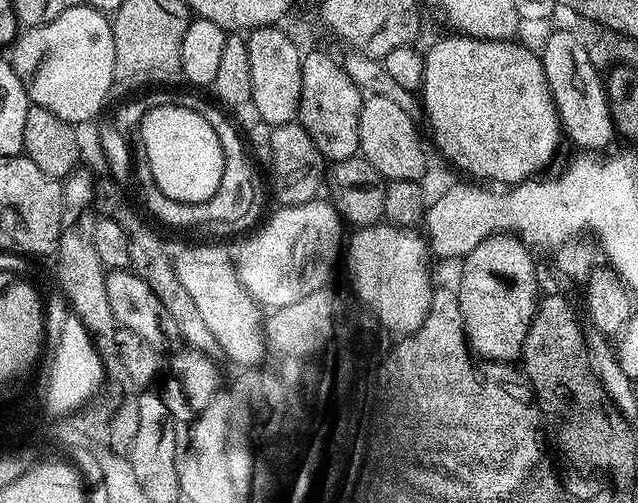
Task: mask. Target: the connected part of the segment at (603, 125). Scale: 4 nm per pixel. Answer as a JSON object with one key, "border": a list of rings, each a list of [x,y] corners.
{"border":[[[558,30],[549,36],[540,57],[567,139],[586,150],[584,152],[604,150],[615,142],[617,130],[607,102],[605,81],[599,76],[581,40],[568,30]]]}

